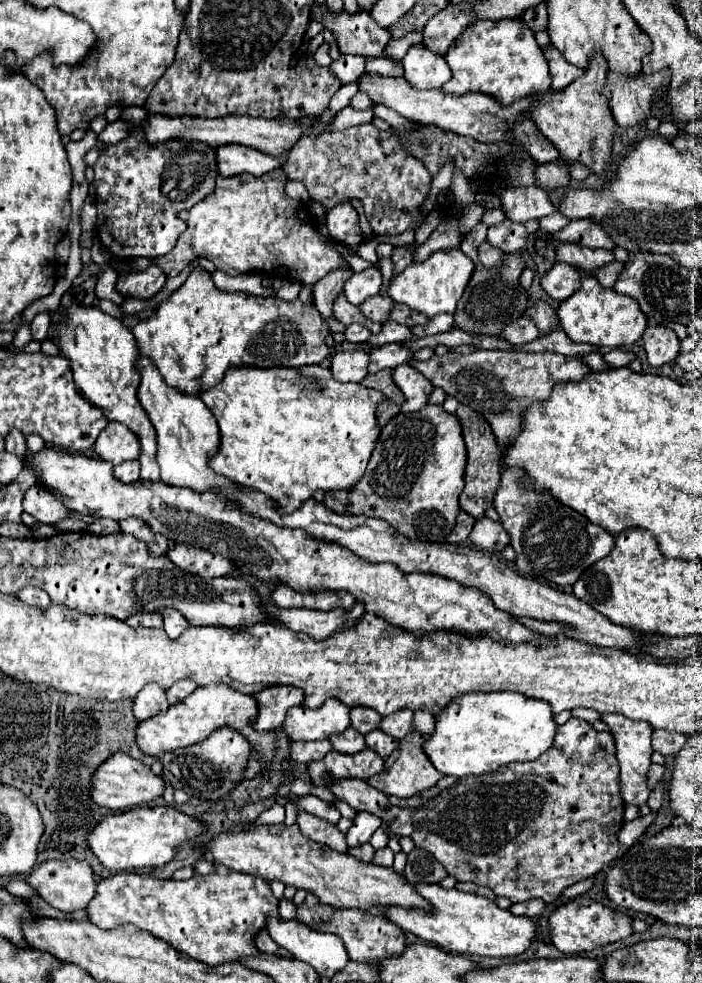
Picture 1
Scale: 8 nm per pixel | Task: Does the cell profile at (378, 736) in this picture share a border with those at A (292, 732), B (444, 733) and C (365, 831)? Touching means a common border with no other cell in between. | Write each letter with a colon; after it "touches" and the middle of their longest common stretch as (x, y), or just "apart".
A: apart
B: apart
C: apart

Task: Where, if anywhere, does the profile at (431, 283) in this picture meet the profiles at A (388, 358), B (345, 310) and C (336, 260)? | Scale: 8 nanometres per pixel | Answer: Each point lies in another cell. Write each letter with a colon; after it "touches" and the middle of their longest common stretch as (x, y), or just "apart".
A: apart
B: apart
C: apart

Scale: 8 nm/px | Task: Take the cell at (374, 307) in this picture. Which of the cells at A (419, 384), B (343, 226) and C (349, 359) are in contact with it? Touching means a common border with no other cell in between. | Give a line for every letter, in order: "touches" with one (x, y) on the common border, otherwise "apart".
A: apart
B: apart
C: apart

